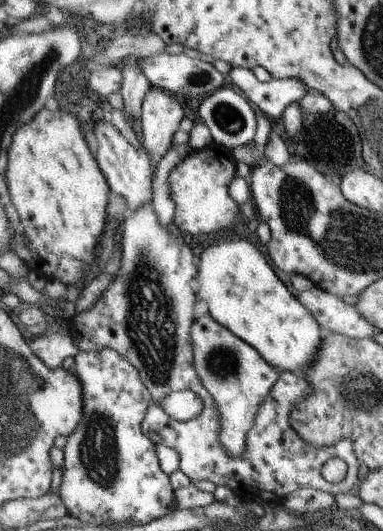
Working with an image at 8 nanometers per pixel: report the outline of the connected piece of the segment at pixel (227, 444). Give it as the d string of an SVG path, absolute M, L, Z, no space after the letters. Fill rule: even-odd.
M209 313L193 323L192 343L197 374L203 386L212 394L220 412L221 444L233 457L244 455L247 451L247 434L255 424L255 416L269 391L278 382L281 372L269 364L256 348L213 320Z

